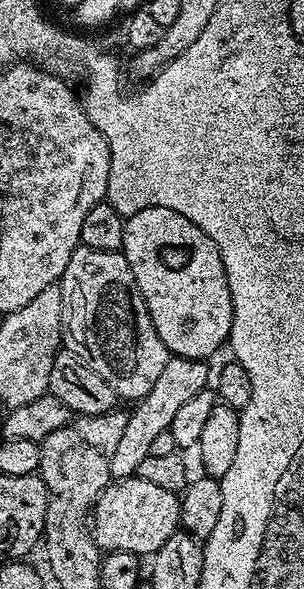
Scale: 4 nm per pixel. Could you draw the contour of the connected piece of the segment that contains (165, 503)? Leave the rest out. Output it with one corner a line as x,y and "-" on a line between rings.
138,477
108,483
93,504
93,538
100,552
124,551
151,557
179,526
180,496

